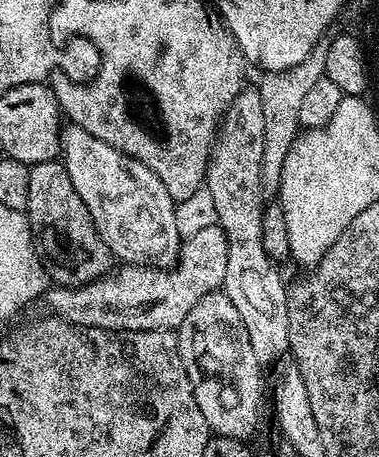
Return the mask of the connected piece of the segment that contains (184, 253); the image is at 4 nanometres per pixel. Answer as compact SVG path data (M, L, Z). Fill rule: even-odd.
M216 226L197 230L197 234L186 237L179 249L179 260L170 269L141 267L134 264L120 265L100 280L82 284L76 288L52 287L46 293L48 313L54 314L61 320L68 320L77 326L104 328L105 330L167 330L176 331L185 316L193 310L193 306L209 293L218 291L224 282L226 263L229 262L229 241L222 228Z

